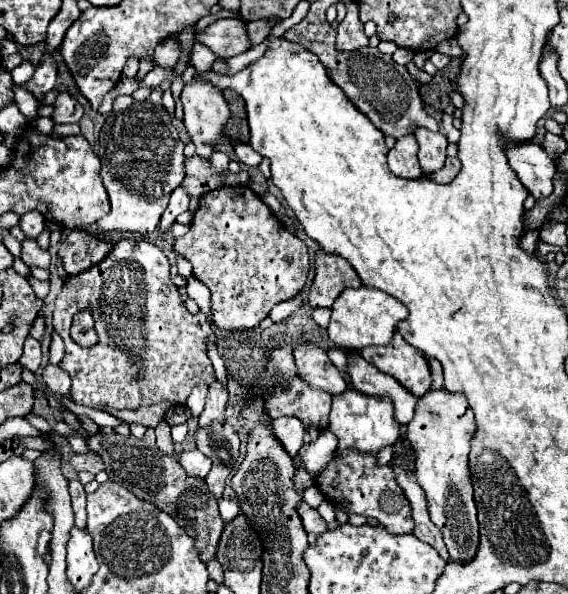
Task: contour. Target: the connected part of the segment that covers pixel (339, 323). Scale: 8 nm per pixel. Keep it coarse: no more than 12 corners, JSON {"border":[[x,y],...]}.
{"border":[[373,287],[331,307],[341,349],[387,345],[407,307]]}

